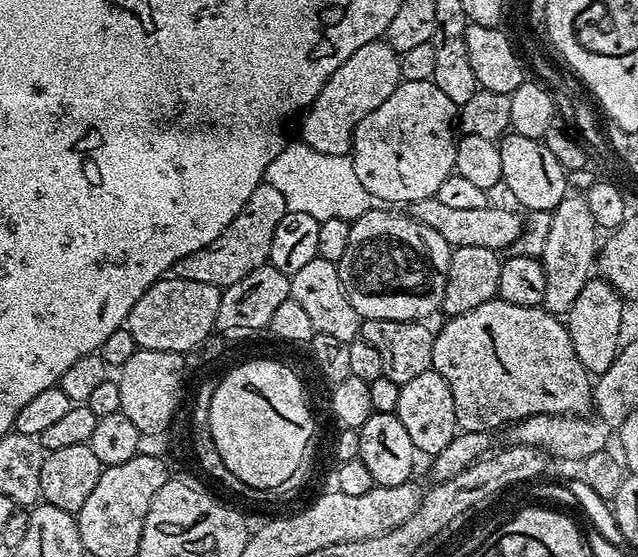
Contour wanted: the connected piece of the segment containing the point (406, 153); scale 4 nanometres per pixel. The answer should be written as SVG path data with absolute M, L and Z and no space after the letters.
M431 80L403 81L396 87L394 94L382 102L382 106L360 120L360 125L352 133L350 155L354 170L358 173L358 182L370 190L373 198L388 206L407 206L418 202L418 198L435 196L438 186L442 186L442 182L453 175L457 139L454 105L450 98L446 98L446 94L442 94L442 90L438 90Z

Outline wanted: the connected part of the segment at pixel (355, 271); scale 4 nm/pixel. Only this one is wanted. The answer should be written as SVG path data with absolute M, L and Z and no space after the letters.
M373 206L351 225L350 243L338 267L350 306L361 318L424 322L441 311L453 247L438 230L384 206Z

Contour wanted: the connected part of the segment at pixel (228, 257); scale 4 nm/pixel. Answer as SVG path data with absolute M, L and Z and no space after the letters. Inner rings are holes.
M261 182L246 198L246 206L222 230L214 242L210 242L202 250L194 254L186 254L186 258L178 258L178 262L172 265L171 275L177 280L189 280L190 282L206 282L218 289L229 288L238 278L246 278L250 270L269 263L270 242L274 242L274 230L278 230L278 222L288 213L286 198L282 198L279 190L274 190L267 182Z

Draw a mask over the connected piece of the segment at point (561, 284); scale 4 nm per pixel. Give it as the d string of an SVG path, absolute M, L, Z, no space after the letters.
M565 195L564 201L557 208L552 209L550 232L546 237L542 255L542 263L546 270L546 294L544 295L543 307L553 314L565 314L570 310L582 288L586 286L588 280L593 279L594 269L597 267L598 240L596 242L596 235L598 235L598 229L594 222L594 214L590 214L587 195L572 195Z

